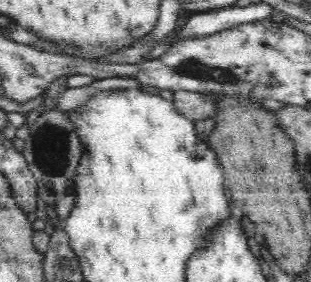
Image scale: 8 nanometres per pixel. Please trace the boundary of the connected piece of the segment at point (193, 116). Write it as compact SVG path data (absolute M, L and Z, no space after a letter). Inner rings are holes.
M174 90L173 103L184 117L197 122L208 118L215 118L215 105L213 99L206 93Z

